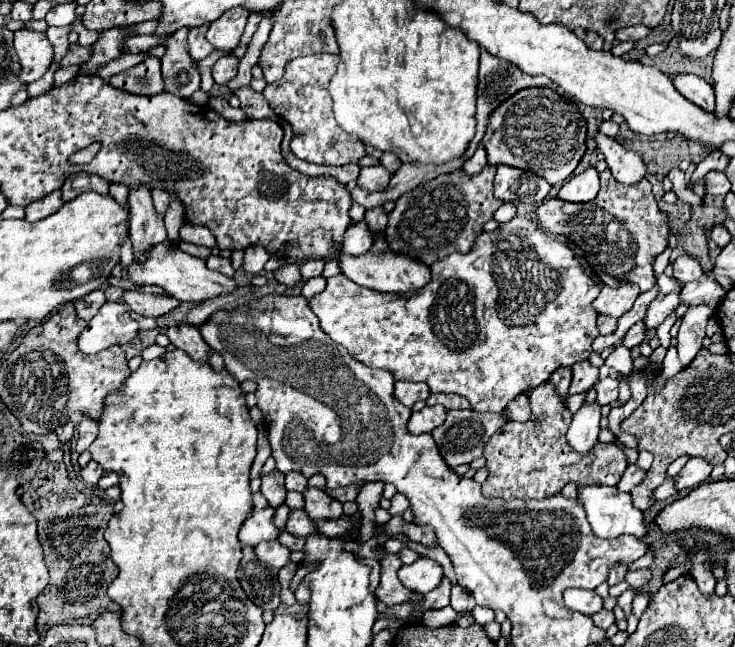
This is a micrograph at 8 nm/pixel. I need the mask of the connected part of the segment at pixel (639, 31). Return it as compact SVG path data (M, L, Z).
M626 26L616 32L616 40L620 40L620 42L634 40L636 42L636 40L648 36L648 32L650 32L650 28L646 28L646 26Z

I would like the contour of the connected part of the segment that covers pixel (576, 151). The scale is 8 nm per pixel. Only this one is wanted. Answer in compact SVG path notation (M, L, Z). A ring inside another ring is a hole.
M524 88L488 116L482 146L488 152L488 164L514 166L542 176L550 184L562 184L586 150L586 122L578 106L552 88Z

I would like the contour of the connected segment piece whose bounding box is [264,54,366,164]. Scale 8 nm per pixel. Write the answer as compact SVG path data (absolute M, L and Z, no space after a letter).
M316 54L316 56L304 56L296 58L288 64L284 78L266 86L264 96L270 102L270 108L288 120L294 128L294 136L290 142L292 152L314 164L350 164L358 162L366 152L364 144L360 140L352 140L334 120L332 114L332 100L328 96L328 82L336 72L336 66L340 62L340 56L332 54Z

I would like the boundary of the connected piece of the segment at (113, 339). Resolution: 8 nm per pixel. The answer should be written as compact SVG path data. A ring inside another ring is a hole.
M106 302L88 322L78 338L78 346L86 354L96 354L114 344L126 344L138 334L138 324L130 318L126 304Z

